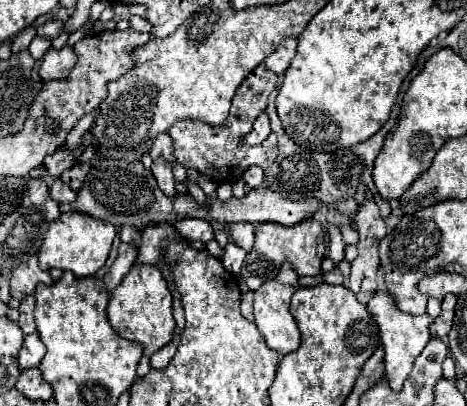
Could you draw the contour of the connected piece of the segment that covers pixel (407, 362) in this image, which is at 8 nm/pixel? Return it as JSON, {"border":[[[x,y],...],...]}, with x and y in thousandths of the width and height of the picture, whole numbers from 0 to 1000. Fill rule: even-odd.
{"border":[[[803,719],[794,729],[794,739],[786,744],[790,768],[803,778],[812,813],[816,813],[816,847],[824,862],[824,921],[833,931],[833,946],[842,961],[859,961],[863,941],[872,936],[889,882],[901,872],[901,862],[910,857],[910,847],[919,842],[923,823],[919,823],[919,798],[927,793],[927,783],[919,773],[901,773],[901,778],[880,778],[872,768],[859,768],[846,754],[846,739],[837,734],[833,719]]]}

